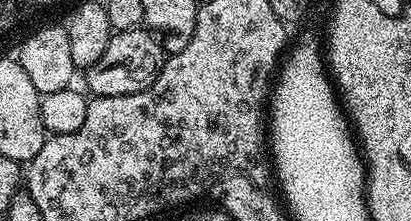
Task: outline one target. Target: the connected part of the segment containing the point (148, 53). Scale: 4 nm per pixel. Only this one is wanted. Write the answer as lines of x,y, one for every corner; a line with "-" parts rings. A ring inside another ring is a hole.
148,28
114,33
107,43
107,51
103,51
102,57
95,64
84,70
83,77
86,85
84,88
93,97
135,95
139,91
149,89
151,83
155,83
159,71
165,66
166,56
167,49
162,38

